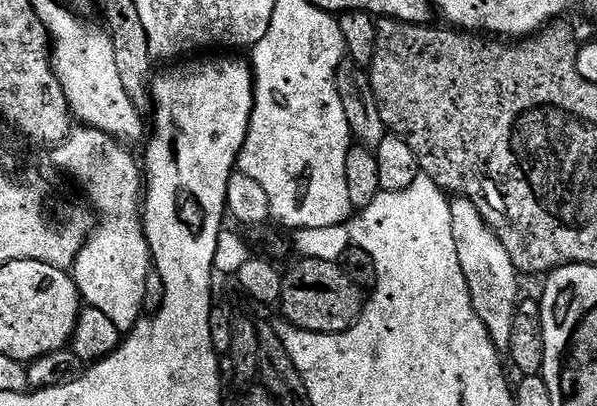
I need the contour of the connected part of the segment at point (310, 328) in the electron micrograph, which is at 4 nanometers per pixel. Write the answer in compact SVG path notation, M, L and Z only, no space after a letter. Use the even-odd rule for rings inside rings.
M298 259L298 264L290 272L282 275L283 290L279 309L285 315L285 324L302 328L304 332L328 334L346 332L361 317L363 292L357 283L343 271L340 263L332 264L332 259Z

